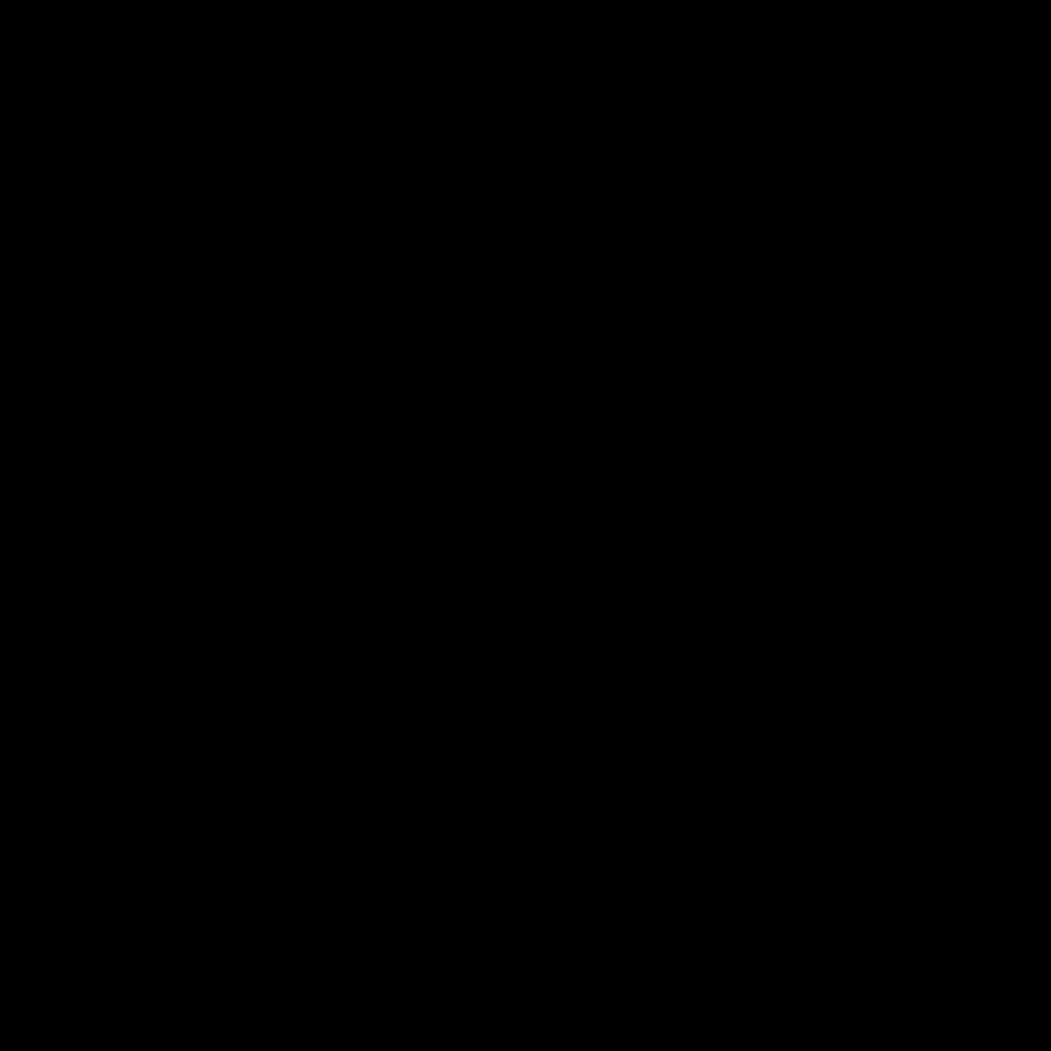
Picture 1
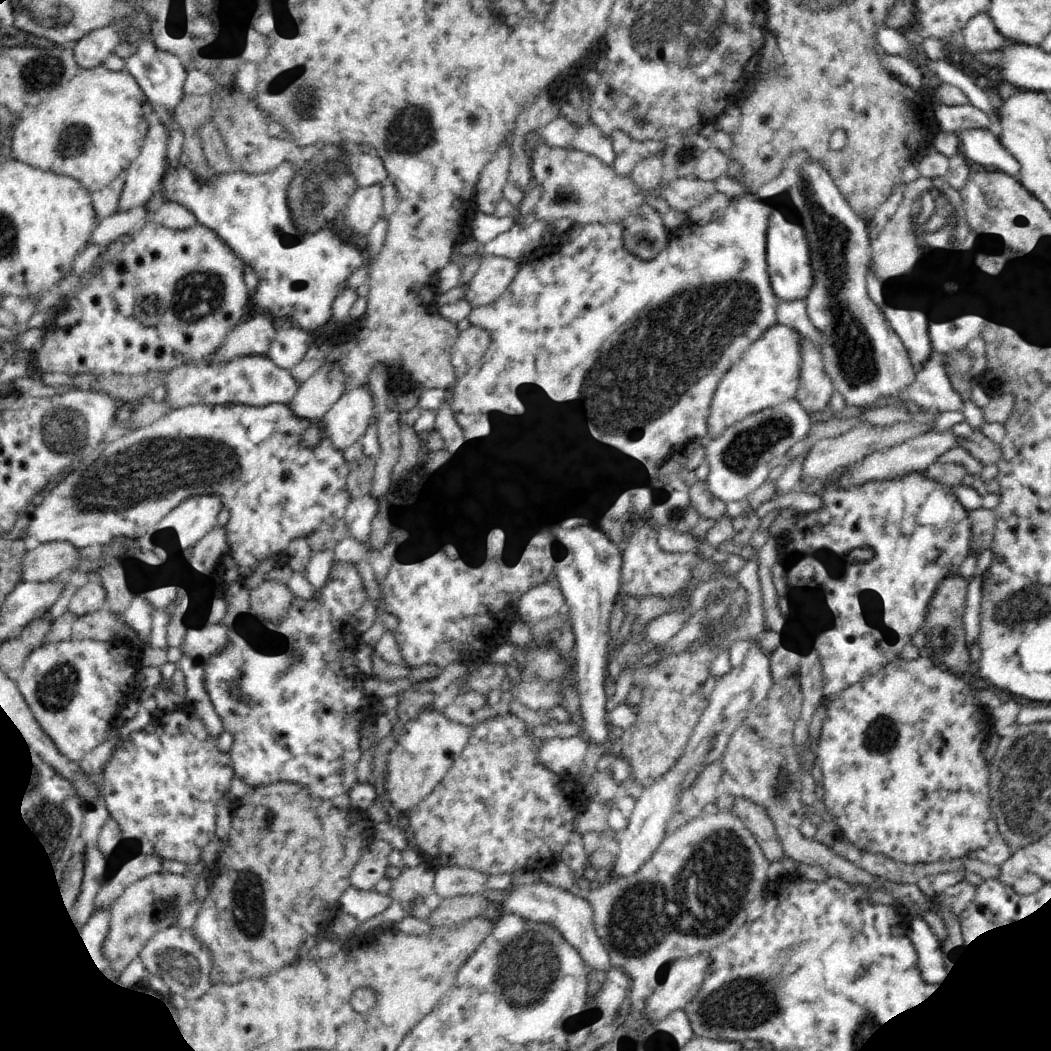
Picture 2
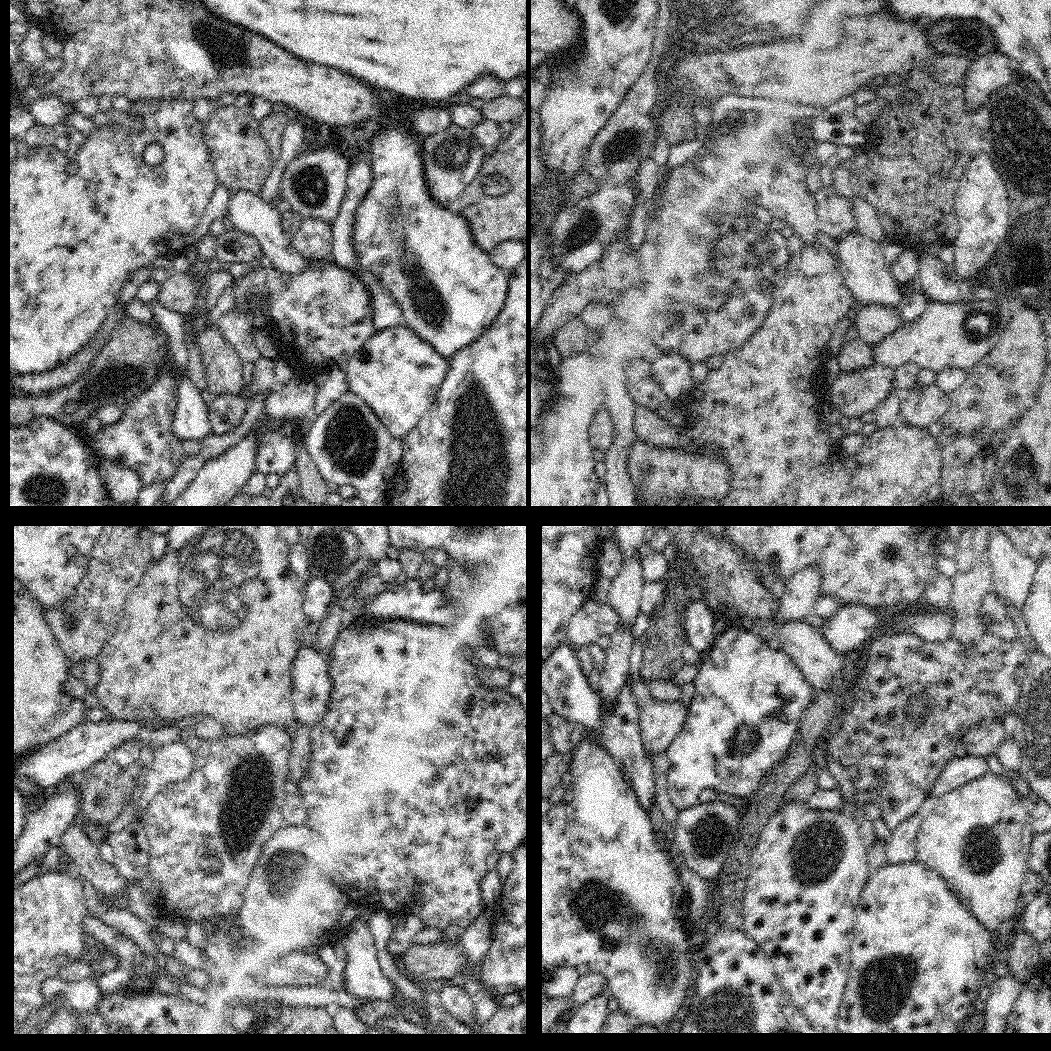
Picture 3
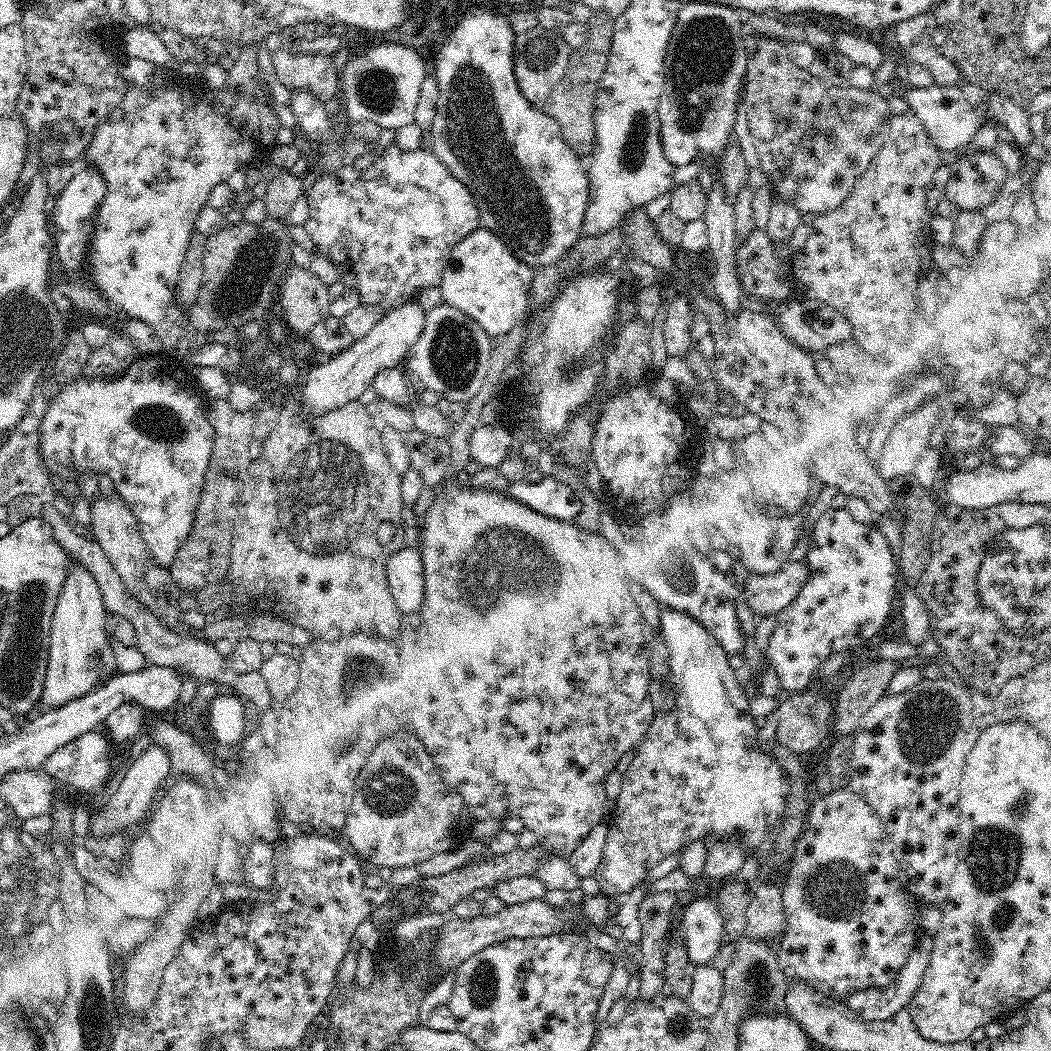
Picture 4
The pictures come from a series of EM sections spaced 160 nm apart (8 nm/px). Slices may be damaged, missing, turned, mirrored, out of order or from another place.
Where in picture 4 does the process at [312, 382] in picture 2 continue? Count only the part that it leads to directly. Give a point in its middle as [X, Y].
[766, 594]

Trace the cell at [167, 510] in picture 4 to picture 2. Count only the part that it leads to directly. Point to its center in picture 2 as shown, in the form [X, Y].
[901, 751]

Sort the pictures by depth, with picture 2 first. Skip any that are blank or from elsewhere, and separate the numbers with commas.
2, 3, 4

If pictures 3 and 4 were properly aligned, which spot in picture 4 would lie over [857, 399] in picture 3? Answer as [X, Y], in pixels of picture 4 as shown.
[964, 262]

